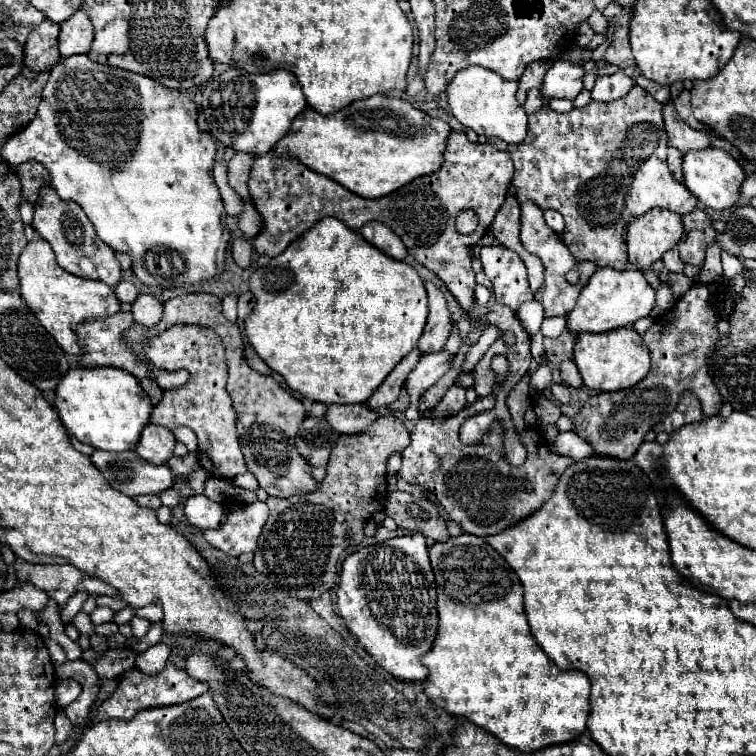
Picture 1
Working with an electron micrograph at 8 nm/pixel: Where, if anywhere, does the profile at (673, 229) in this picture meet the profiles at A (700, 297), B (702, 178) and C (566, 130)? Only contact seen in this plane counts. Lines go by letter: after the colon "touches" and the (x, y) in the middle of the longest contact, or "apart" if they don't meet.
A: apart
B: apart
C: touches (641, 216)

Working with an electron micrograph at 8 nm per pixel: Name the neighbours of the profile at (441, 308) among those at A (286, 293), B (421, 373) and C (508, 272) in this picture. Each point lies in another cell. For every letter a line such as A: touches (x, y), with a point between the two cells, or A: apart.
A: touches (427, 314)
B: touches (432, 352)
C: apart

